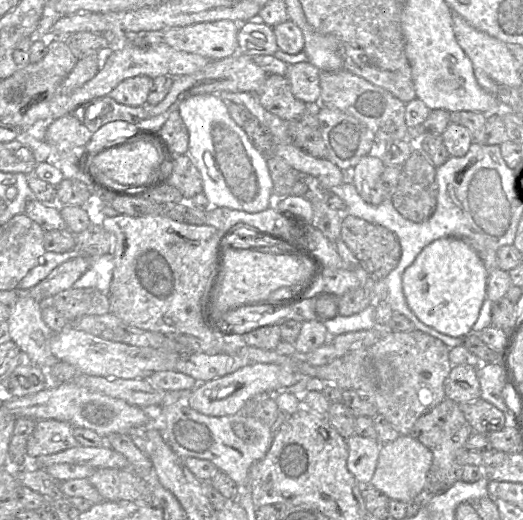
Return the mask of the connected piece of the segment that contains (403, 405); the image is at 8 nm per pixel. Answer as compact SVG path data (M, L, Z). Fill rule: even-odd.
M417 329L407 332L390 331L373 345L352 349L322 366L313 366L304 357L299 357L297 372L300 375L320 378L342 390L355 390L364 394L375 405L378 413L382 414L400 435L410 435L417 419L446 398L444 384L452 369L449 351L450 348L441 340Z

